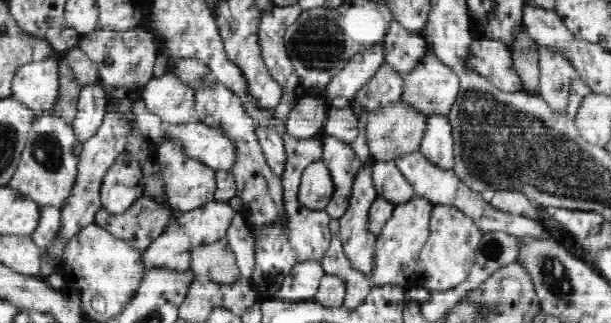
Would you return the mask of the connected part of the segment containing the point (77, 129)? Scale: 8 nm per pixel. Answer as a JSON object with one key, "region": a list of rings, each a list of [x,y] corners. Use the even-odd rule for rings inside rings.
{"region":[[[88,86],[81,89],[78,115],[75,116],[71,125],[77,140],[83,143],[97,134],[106,116],[108,100],[105,100],[105,93],[99,86]]]}

